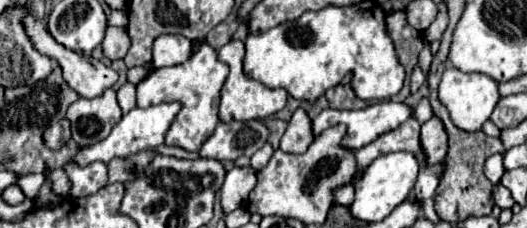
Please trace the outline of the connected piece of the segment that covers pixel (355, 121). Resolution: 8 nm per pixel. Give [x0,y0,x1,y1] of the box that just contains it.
[313,101,413,149]

